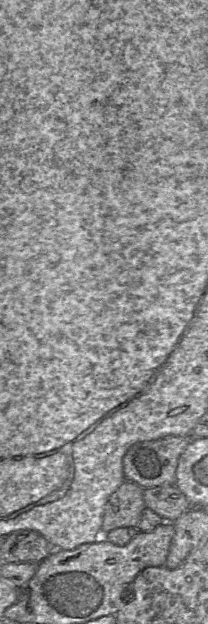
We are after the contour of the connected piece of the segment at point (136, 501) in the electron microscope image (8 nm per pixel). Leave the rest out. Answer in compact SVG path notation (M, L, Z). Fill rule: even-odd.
M124 480L111 494L104 509L102 537L116 528L138 526L145 509L143 491L136 483Z

